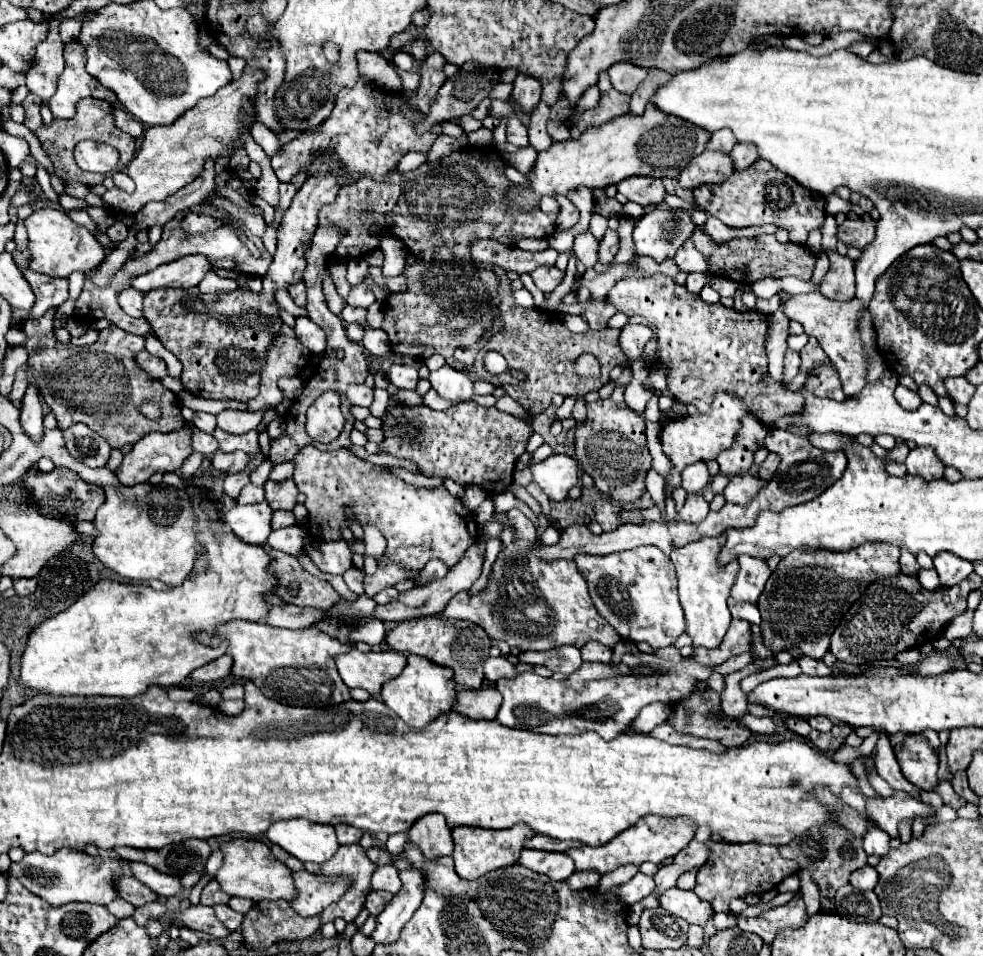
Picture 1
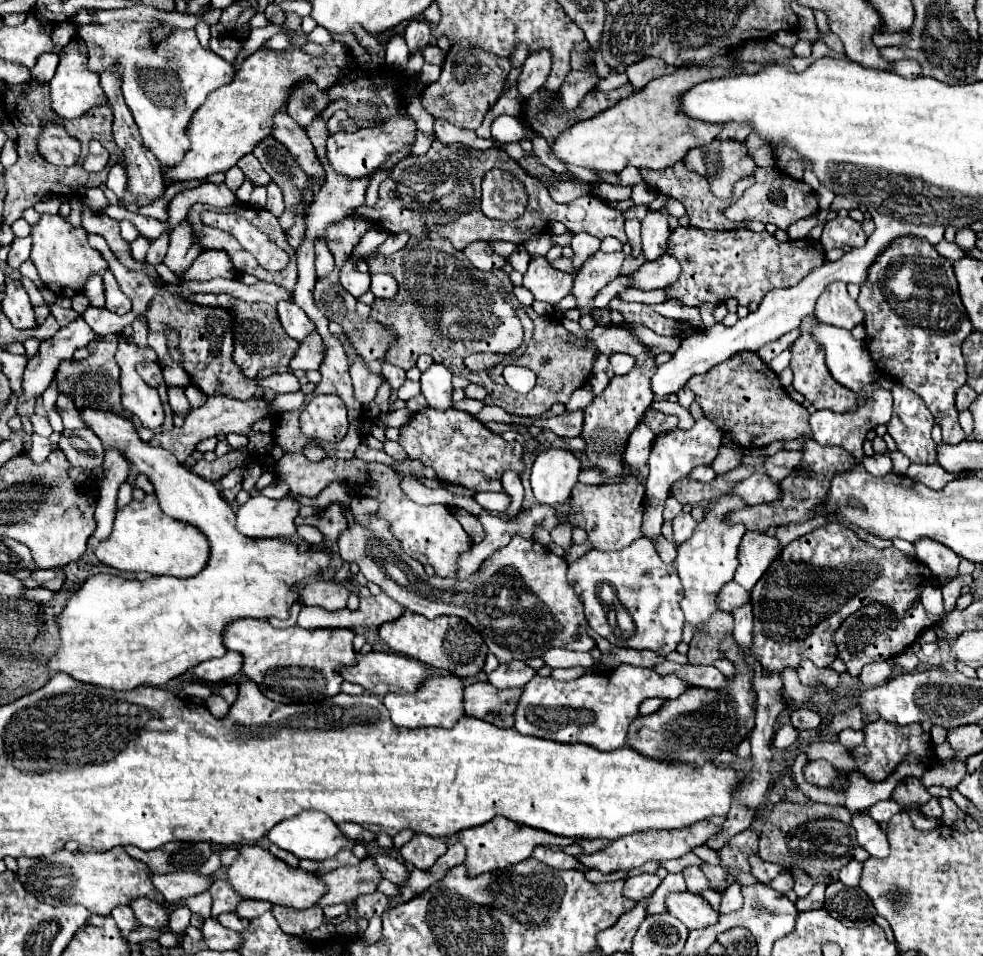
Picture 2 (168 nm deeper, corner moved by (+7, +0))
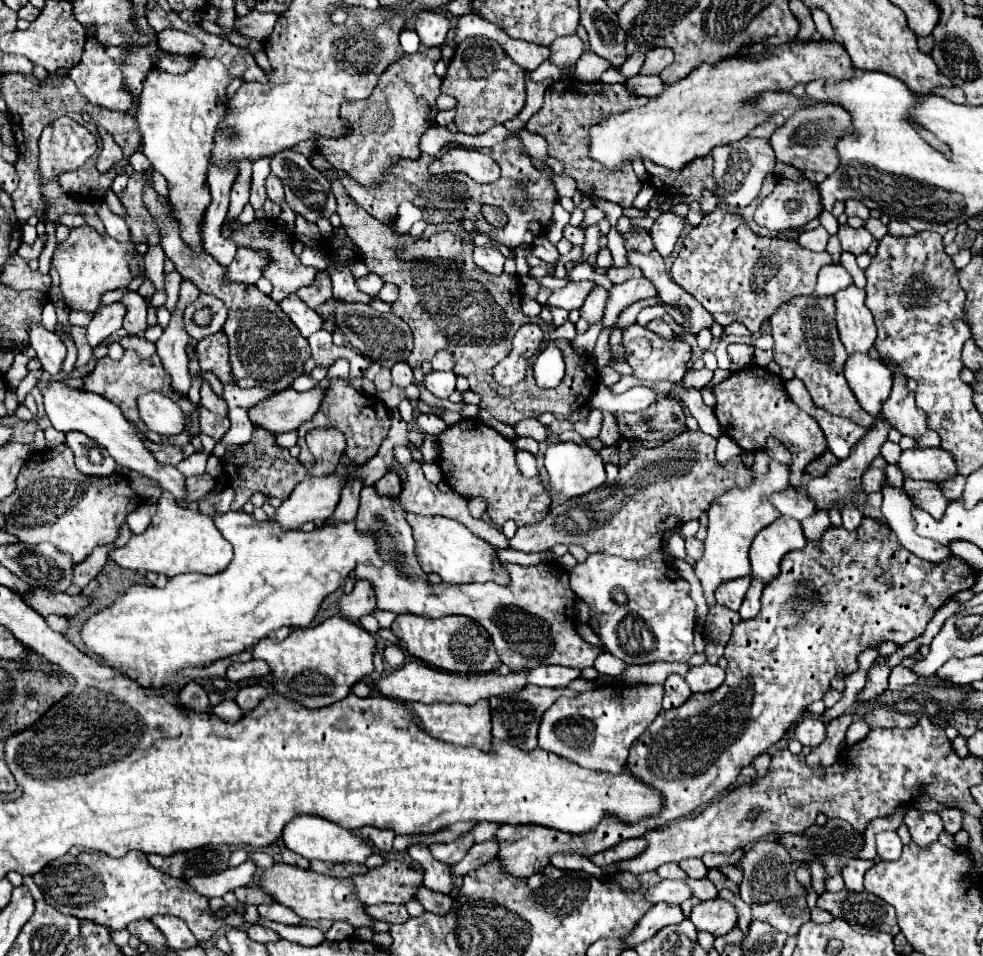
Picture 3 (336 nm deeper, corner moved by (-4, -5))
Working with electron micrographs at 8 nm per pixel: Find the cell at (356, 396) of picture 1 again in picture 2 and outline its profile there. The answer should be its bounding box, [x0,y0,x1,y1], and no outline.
[350,360,382,404]

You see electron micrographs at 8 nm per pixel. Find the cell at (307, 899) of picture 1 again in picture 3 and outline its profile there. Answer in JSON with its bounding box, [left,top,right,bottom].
[353,861,423,905]

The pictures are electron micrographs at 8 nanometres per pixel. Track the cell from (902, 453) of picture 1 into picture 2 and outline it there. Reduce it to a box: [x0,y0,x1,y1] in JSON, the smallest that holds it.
[864,452,892,476]

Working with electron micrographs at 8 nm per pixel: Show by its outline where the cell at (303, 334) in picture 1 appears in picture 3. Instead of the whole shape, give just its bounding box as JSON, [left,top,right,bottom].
[279,293,323,337]

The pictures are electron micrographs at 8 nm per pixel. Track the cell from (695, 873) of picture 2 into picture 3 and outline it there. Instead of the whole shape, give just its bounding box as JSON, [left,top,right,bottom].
[679,859,707,879]

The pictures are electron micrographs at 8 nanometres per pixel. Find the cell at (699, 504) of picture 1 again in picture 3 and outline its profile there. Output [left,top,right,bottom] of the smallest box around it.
[685,537,703,561]

